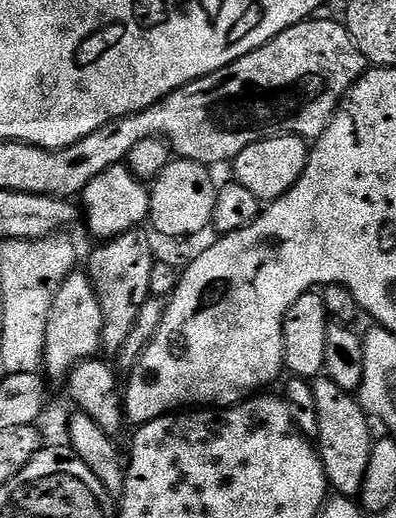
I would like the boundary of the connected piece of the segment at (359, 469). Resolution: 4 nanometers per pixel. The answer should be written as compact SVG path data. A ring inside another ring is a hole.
M319 377L313 380L312 386L320 421L316 450L326 471L327 484L339 495L361 496L364 477L368 473L368 457L374 448L374 439L370 435L371 420L362 410L357 398L330 378Z

